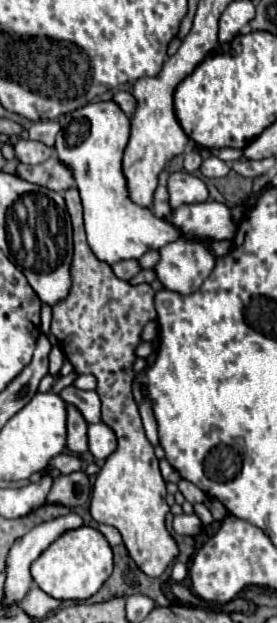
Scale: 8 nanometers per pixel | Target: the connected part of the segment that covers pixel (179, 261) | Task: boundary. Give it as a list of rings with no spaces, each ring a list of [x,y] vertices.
[[[204,202],[202,206],[182,206],[182,210],[172,210],[174,226],[182,230],[182,238],[178,242],[166,244],[160,250],[160,262],[156,264],[158,280],[164,284],[166,290],[178,292],[178,294],[192,294],[202,286],[202,282],[210,276],[210,270],[214,270],[216,258],[210,254],[206,240],[210,238],[222,238],[222,240],[232,240],[236,226],[232,224],[230,218],[230,208],[220,204],[220,202]]]

